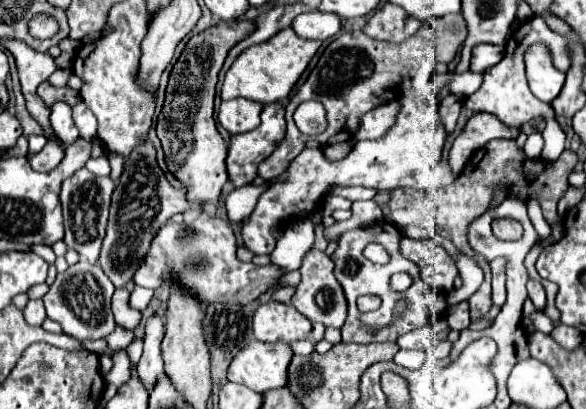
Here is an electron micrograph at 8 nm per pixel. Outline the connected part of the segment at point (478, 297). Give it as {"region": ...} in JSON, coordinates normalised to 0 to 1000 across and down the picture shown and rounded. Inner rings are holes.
{"region":[[[814,638],[814,648],[824,658],[828,667],[828,687],[821,692],[821,702],[797,731],[800,741],[800,756],[804,756],[804,785],[817,785],[838,751],[838,685],[840,667],[834,643],[826,638]]]}

